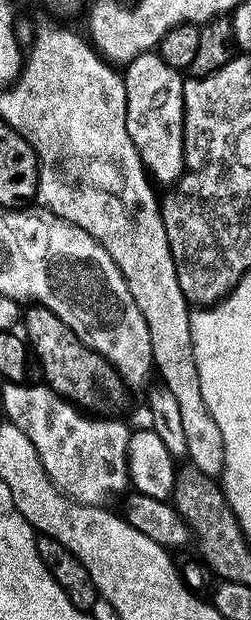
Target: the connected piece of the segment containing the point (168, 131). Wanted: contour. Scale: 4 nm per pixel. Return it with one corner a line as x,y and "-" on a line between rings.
150,51
137,55
125,65
121,73
125,83
125,127
129,127
129,139
133,139
133,147
137,147
139,157
143,161
143,168
160,186
171,187
182,177
183,167
183,120
185,107
183,106
184,74
174,69
157,51

